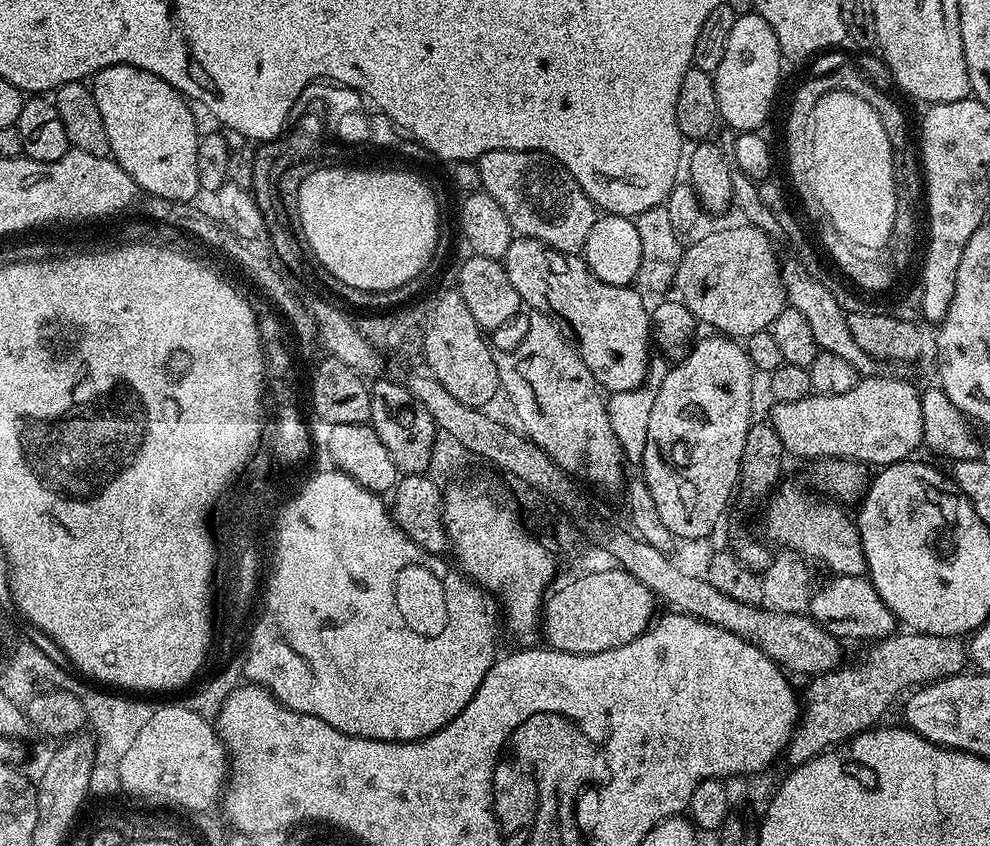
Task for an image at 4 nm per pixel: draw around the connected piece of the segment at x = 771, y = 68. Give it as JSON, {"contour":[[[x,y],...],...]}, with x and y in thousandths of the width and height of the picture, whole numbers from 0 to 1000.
{"contour":[[[764,13],[753,19],[744,19],[741,35],[737,35],[737,46],[733,48],[733,65],[729,78],[721,87],[723,115],[728,143],[744,157],[762,156],[771,152],[776,136],[780,132],[780,122],[784,118],[784,108],[788,104],[788,76],[790,67],[786,45],[778,35],[778,26]]]}

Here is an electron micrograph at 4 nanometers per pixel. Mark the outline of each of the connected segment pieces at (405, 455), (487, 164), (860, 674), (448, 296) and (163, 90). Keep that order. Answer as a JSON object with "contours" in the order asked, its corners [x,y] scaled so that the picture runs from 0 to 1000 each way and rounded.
{"contours":[[[[381,448],[375,455],[376,474],[374,475],[374,498],[376,506],[386,518],[386,527],[390,527],[390,537],[398,546],[398,551],[408,560],[431,559],[435,532],[442,517],[442,505],[435,489],[428,482],[427,475],[418,468],[403,448]]],[[[495,177],[487,182],[485,195],[485,220],[492,227],[513,255],[518,275],[522,280],[533,279],[548,288],[563,293],[565,298],[585,299],[590,292],[592,281],[596,281],[596,272],[604,259],[604,247],[598,235],[580,215],[576,201],[568,196],[559,184],[551,180],[528,180],[527,177]]],[[[920,745],[906,746],[894,757],[884,758],[878,766],[881,767],[870,785],[841,790],[815,805],[816,824],[811,824],[808,853],[800,864],[800,876],[794,885],[797,904],[813,903],[836,885],[863,874],[867,866],[886,859],[901,826],[912,813],[921,816],[942,804],[966,799],[975,793],[980,780],[971,753],[937,752]]],[[[453,338],[449,345],[440,350],[440,356],[435,356],[432,365],[432,384],[430,385],[430,404],[426,426],[432,429],[431,439],[435,446],[441,448],[464,475],[470,476],[476,482],[488,483],[506,462],[503,435],[500,433],[499,411],[493,408],[494,398],[488,388],[479,381],[475,366],[471,363],[471,356],[460,338]]],[[[116,76],[98,85],[91,103],[107,148],[107,163],[111,163],[112,188],[131,206],[138,223],[160,234],[195,238],[202,227],[200,168],[204,156],[198,152],[195,124],[186,110],[130,76]]]]}

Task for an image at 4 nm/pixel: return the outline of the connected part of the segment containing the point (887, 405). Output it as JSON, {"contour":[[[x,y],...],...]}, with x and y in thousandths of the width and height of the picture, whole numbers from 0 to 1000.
{"contour":[[[886,442],[868,448],[863,460],[853,466],[820,465],[805,475],[785,474],[776,498],[799,540],[860,543],[890,553],[918,543],[932,526],[930,470],[930,462],[917,450]]]}

